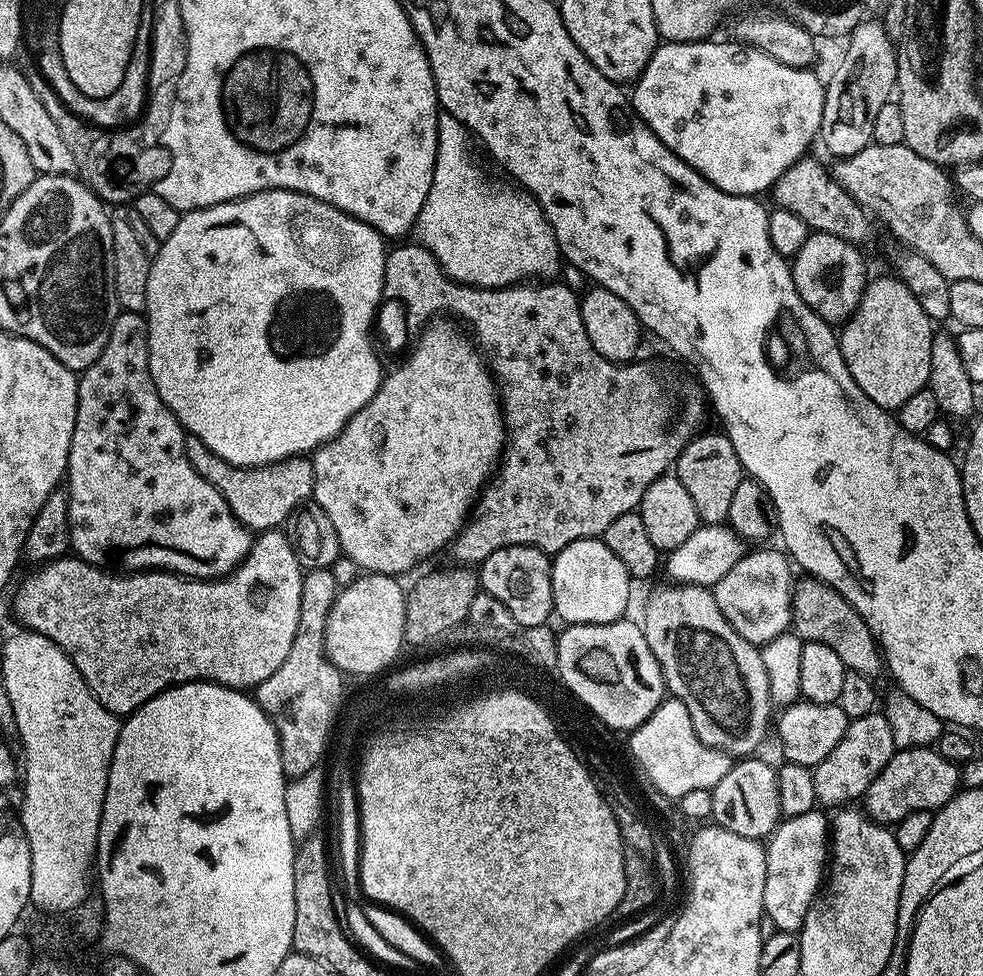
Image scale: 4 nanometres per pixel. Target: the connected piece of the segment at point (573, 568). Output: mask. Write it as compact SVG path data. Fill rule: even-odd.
M603 539L570 542L552 560L552 606L557 617L570 624L612 624L621 619L628 608L628 583L626 566L610 554Z

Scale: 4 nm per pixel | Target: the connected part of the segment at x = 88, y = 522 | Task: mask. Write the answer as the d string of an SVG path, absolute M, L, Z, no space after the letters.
M117 311L116 321L110 330L110 338L102 350L102 354L91 366L79 373L76 382L76 421L74 422L74 434L70 442L70 454L68 455L68 470L66 473L66 501L68 503L68 540L70 548L79 559L90 564L90 552L94 552L94 544L114 544L114 542L164 542L176 548L188 548L188 552L216 560L212 564L212 570L222 570L222 578L235 573L236 569L243 564L245 557L252 550L254 536L248 528L240 523L240 519L234 515L226 498L206 478L202 478L194 470L194 466L184 453L185 431L180 427L176 415L166 407L158 390L154 386L154 378L150 374L150 362L148 361L148 321L139 312Z

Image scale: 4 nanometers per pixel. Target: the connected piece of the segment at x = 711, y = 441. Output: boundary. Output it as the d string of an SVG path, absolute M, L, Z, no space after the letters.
M697 434L688 441L688 444L680 452L680 456L674 465L674 475L686 488L686 494L690 494L690 502L694 504L694 510L698 514L701 525L723 524L730 514L730 502L734 498L734 490L738 490L738 482L742 478L740 459L734 450L734 446L728 441L727 435L704 436Z

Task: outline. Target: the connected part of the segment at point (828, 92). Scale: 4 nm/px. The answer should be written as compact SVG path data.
M863 19L847 37L846 44L844 61L826 80L818 137L835 158L853 156L873 143L874 118L893 99L896 86L896 44L879 19Z

